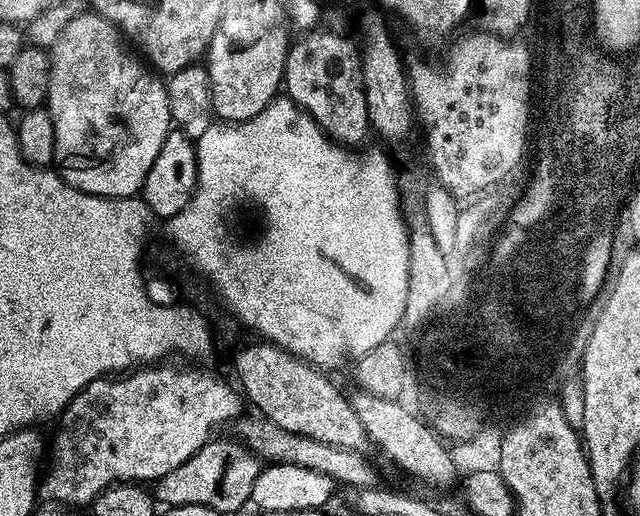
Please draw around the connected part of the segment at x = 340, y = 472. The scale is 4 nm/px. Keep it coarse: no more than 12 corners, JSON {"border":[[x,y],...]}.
{"border":[[242,415],[235,436],[258,460],[305,466],[338,485],[378,483],[360,451]]}

